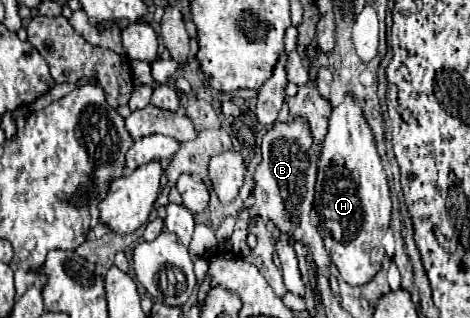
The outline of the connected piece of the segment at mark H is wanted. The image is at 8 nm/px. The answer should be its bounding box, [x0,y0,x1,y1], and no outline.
[314,96,392,286]

